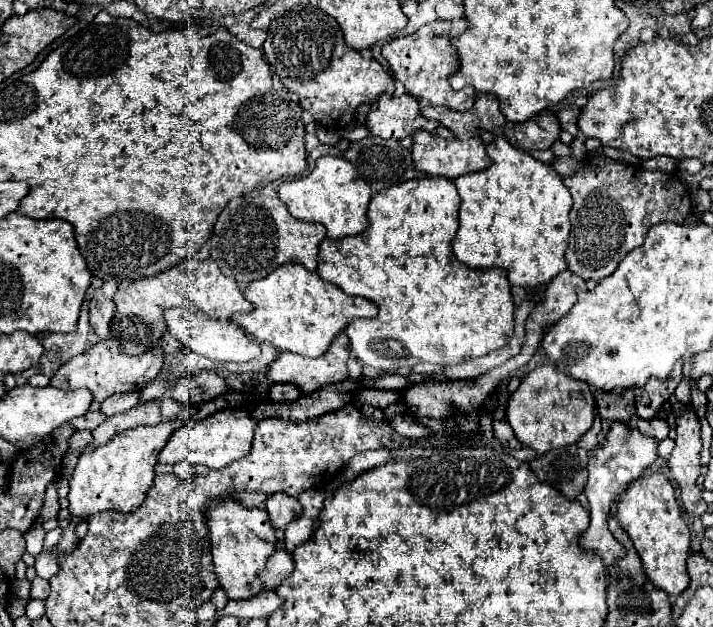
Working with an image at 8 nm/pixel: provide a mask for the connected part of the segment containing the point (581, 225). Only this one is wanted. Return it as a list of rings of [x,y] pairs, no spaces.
[[[602,149],[584,159],[578,171],[564,179],[564,185],[570,189],[574,201],[570,209],[572,229],[566,263],[568,269],[582,279],[602,281],[614,273],[626,253],[644,243],[652,225],[662,221],[682,225],[692,213],[690,191],[680,183],[680,179],[662,171],[624,165],[606,157]]]

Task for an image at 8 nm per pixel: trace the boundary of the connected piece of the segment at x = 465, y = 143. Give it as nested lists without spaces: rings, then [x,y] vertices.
[[[416,131],[414,133],[414,145],[412,145],[412,159],[414,165],[418,167],[418,171],[426,173],[426,175],[438,175],[438,177],[446,177],[446,179],[456,179],[460,175],[466,173],[474,173],[474,171],[482,171],[486,167],[490,167],[490,157],[486,153],[486,147],[482,143],[482,139],[478,135],[470,137],[470,139],[442,139],[434,133],[428,131]]]

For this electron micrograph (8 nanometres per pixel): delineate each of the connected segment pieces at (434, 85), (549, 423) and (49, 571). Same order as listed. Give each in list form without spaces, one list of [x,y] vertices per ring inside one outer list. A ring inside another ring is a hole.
[[[466,19],[454,21],[434,21],[420,27],[412,35],[396,37],[382,47],[384,59],[390,63],[394,79],[402,81],[406,91],[416,99],[428,99],[432,105],[442,105],[454,111],[468,111],[474,105],[476,93],[474,91],[454,91],[450,87],[450,77],[458,71],[460,59],[458,51],[452,45],[452,39],[462,35],[468,29]]]
[[[540,365],[530,371],[512,393],[506,407],[506,421],[524,447],[546,453],[550,449],[576,443],[592,427],[594,409],[596,403],[588,383],[572,379],[554,365]]]
[[[48,551],[40,553],[36,557],[36,573],[38,577],[44,577],[44,579],[50,579],[56,571],[58,571],[58,563],[56,563],[56,557],[52,557]]]

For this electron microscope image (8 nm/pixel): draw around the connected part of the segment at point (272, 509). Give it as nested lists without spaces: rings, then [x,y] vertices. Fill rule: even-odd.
[[[274,493],[266,501],[266,511],[270,515],[270,521],[276,529],[284,529],[290,519],[288,519],[288,493]]]

